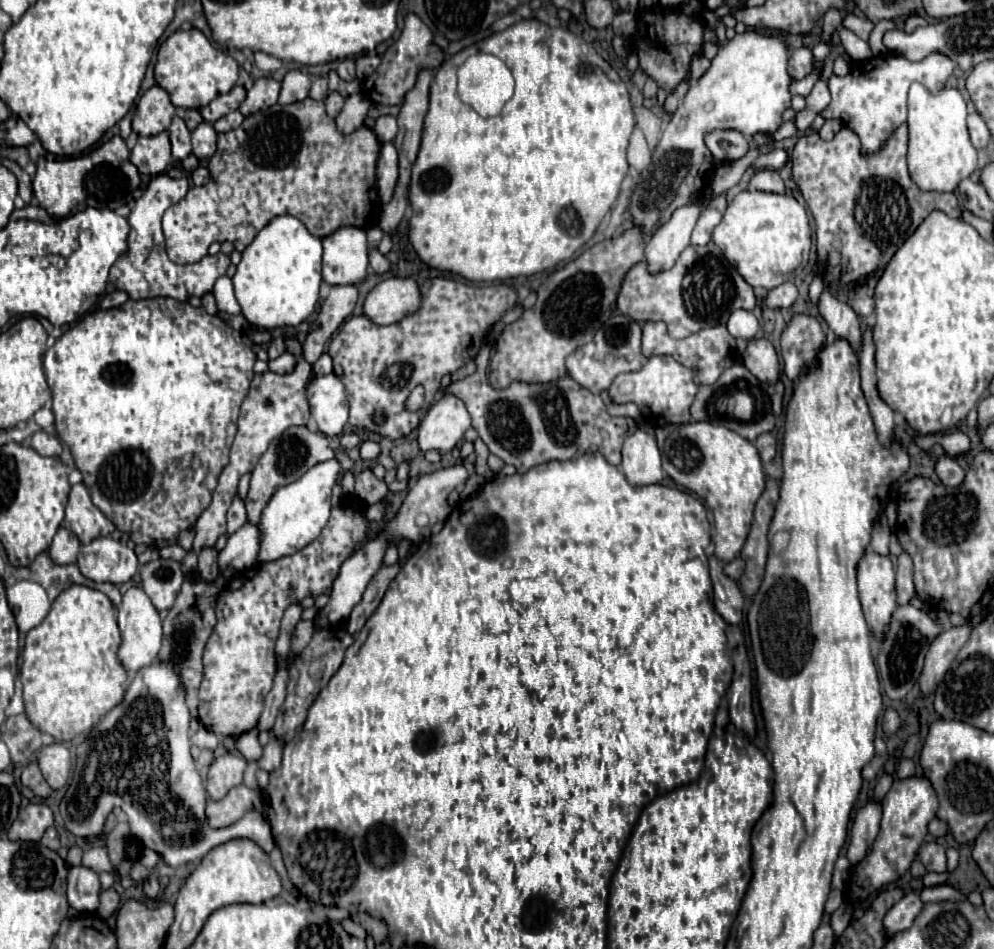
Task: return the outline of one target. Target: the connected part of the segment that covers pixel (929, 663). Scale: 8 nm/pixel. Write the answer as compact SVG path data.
M965 622L961 626L947 628L945 632L941 632L937 636L937 640L933 640L933 644L925 656L923 674L919 678L923 692L931 692L937 688L937 684L943 680L945 672L949 670L949 664L953 662L957 652L965 646L965 642L969 640L971 630L973 630L971 624Z

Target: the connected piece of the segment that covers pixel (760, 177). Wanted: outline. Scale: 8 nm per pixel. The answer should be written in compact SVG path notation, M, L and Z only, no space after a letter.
M757 170L757 174L751 178L749 186L753 190L761 190L761 192L775 192L775 194L783 194L783 180L779 176L777 170Z

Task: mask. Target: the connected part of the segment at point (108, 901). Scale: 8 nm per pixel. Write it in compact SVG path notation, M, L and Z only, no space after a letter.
M107 888L107 890L101 892L101 904L99 904L97 914L101 918L109 918L119 908L119 904L121 904L121 898L119 898L117 890L115 888Z

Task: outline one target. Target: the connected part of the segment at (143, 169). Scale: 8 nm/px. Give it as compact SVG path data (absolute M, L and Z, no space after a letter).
M167 132L147 138L139 136L129 158L141 174L149 174L149 176L163 174L163 170L167 170L171 162L171 146L169 146Z

